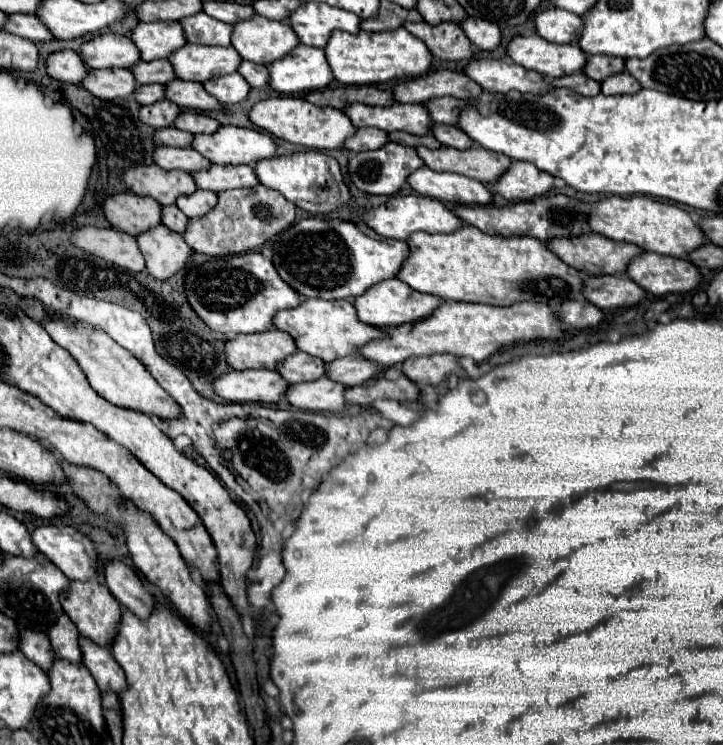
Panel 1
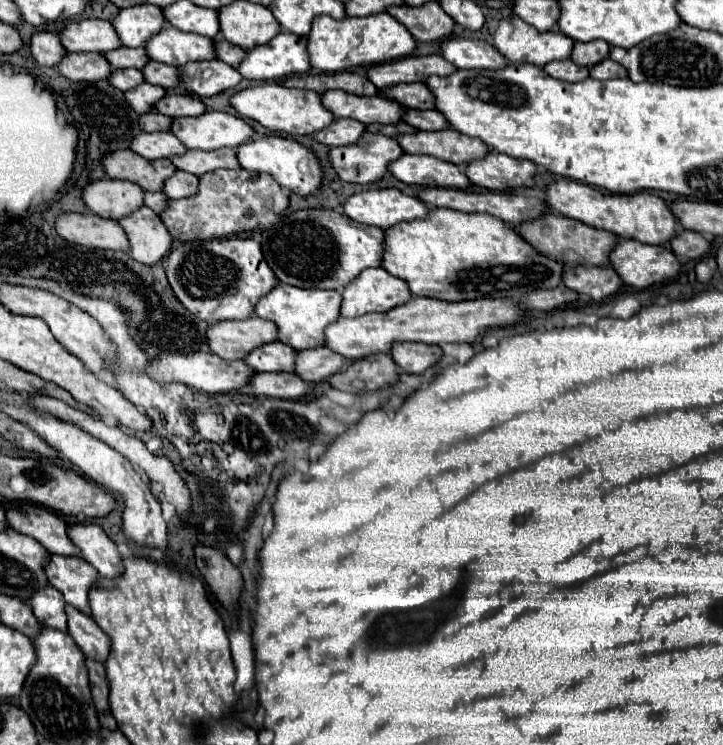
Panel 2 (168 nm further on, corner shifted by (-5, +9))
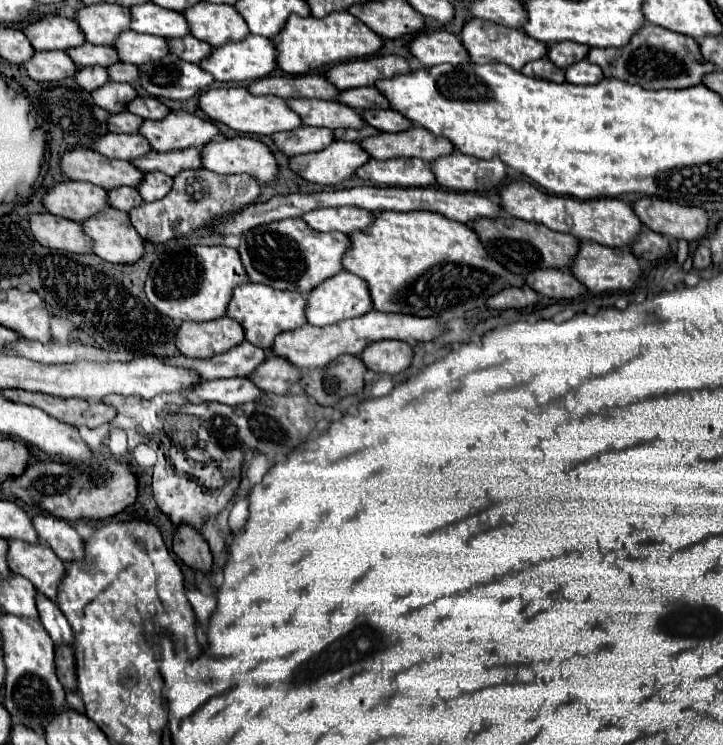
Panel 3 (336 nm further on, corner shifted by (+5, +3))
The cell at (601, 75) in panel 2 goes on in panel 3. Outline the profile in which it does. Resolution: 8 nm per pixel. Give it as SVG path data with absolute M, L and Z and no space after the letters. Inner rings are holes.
M582 60L582 62L566 68L566 80L572 84L598 84L604 80L604 74L596 64Z

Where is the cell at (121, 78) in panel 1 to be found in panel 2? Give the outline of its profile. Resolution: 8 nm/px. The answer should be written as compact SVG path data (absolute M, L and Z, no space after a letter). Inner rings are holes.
M66 54L62 62L58 62L58 72L68 80L78 82L96 82L106 80L112 72L112 66L102 54Z

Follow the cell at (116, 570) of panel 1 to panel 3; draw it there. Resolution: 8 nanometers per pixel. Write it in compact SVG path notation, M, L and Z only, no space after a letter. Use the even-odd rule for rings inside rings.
M42 514L42 516L36 516L34 518L34 528L36 528L38 536L64 562L72 562L72 560L82 562L84 560L86 540L66 520L60 520L60 518L52 518L48 514Z

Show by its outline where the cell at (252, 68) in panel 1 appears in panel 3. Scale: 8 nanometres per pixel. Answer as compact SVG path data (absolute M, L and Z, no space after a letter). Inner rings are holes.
M186 36L184 40L168 40L168 44L172 44L172 52L178 58L186 62L194 62L194 64L200 64L202 60L206 60L212 54L212 46L204 44L202 40L194 36Z

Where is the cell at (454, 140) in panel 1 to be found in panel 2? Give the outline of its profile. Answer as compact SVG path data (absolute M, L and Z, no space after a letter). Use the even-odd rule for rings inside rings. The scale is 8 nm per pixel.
M406 110L404 122L414 126L416 130L444 130L448 128L446 118L438 110Z

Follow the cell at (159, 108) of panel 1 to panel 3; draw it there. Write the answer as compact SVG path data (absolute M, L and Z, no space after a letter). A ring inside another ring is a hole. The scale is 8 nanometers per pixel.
M108 82L104 88L98 88L98 92L92 92L92 98L96 104L100 104L100 108L108 110L110 114L118 114L124 112L134 98L138 98L138 92L132 84Z

